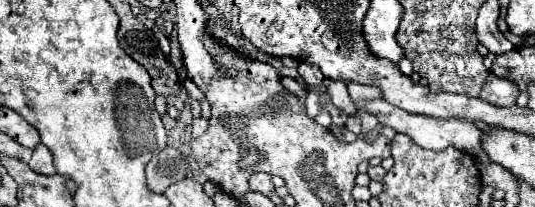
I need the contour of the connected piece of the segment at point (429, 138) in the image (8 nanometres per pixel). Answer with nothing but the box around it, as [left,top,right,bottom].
[363,99,481,153]

